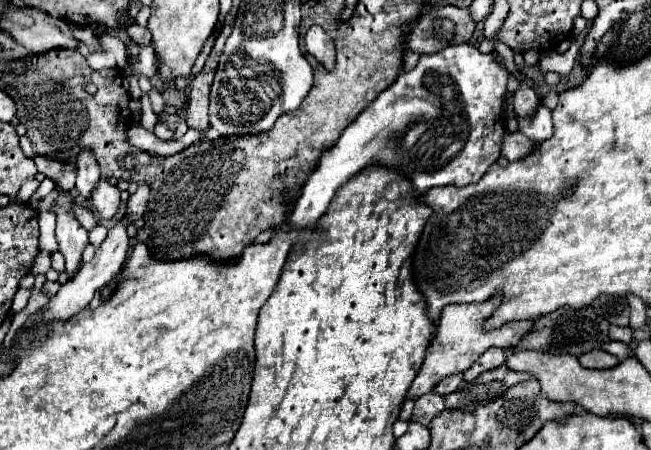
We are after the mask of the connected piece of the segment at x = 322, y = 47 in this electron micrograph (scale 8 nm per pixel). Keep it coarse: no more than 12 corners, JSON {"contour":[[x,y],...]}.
{"contour":[[320,26],[308,28],[306,52],[328,72],[336,62],[334,42]]}

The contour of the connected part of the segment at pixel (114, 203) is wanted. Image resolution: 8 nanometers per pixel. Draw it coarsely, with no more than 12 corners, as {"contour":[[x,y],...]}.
{"contour":[[102,178],[92,192],[100,218],[110,220],[120,208],[120,190]]}

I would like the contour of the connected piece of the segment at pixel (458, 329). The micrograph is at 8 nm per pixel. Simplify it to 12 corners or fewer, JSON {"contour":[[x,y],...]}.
{"contour":[[498,296],[442,310],[424,364],[406,394],[418,400],[444,376],[466,372],[492,346],[530,328],[484,330]]}

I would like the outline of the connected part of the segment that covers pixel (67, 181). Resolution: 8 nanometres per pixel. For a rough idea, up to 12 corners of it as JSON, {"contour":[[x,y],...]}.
{"contour":[[38,156],[38,172],[52,178],[62,190],[72,190],[76,166]]}

